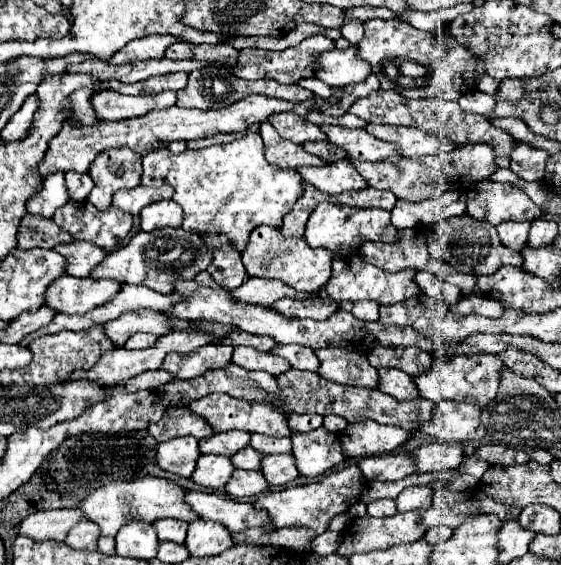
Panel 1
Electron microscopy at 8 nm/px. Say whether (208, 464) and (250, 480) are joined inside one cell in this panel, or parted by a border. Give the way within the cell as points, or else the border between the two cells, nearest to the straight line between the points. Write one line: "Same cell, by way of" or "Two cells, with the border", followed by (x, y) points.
Two cells, with the border (223, 492), (225, 485), (227, 484), (227, 481), (229, 481), (230, 476), (233, 474), (234, 468)

